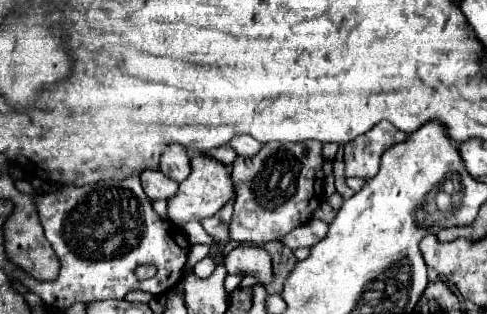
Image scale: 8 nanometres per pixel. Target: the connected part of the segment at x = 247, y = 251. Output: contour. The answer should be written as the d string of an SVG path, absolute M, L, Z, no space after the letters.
M239 246L225 256L225 268L229 274L249 274L267 284L273 280L271 256L259 246Z

